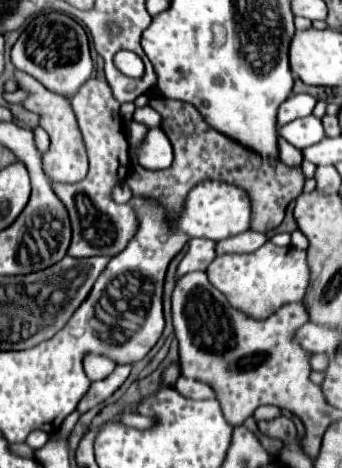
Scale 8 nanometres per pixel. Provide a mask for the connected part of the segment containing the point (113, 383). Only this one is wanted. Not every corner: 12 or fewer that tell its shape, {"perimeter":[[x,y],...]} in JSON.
{"perimeter":[[119,364],[93,382],[77,410],[97,406],[127,380],[131,364]]}

